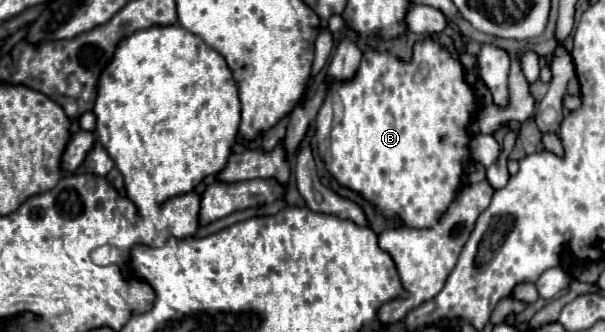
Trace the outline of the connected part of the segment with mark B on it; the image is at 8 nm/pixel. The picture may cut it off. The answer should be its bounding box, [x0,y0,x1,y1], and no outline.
[315,40,477,228]

